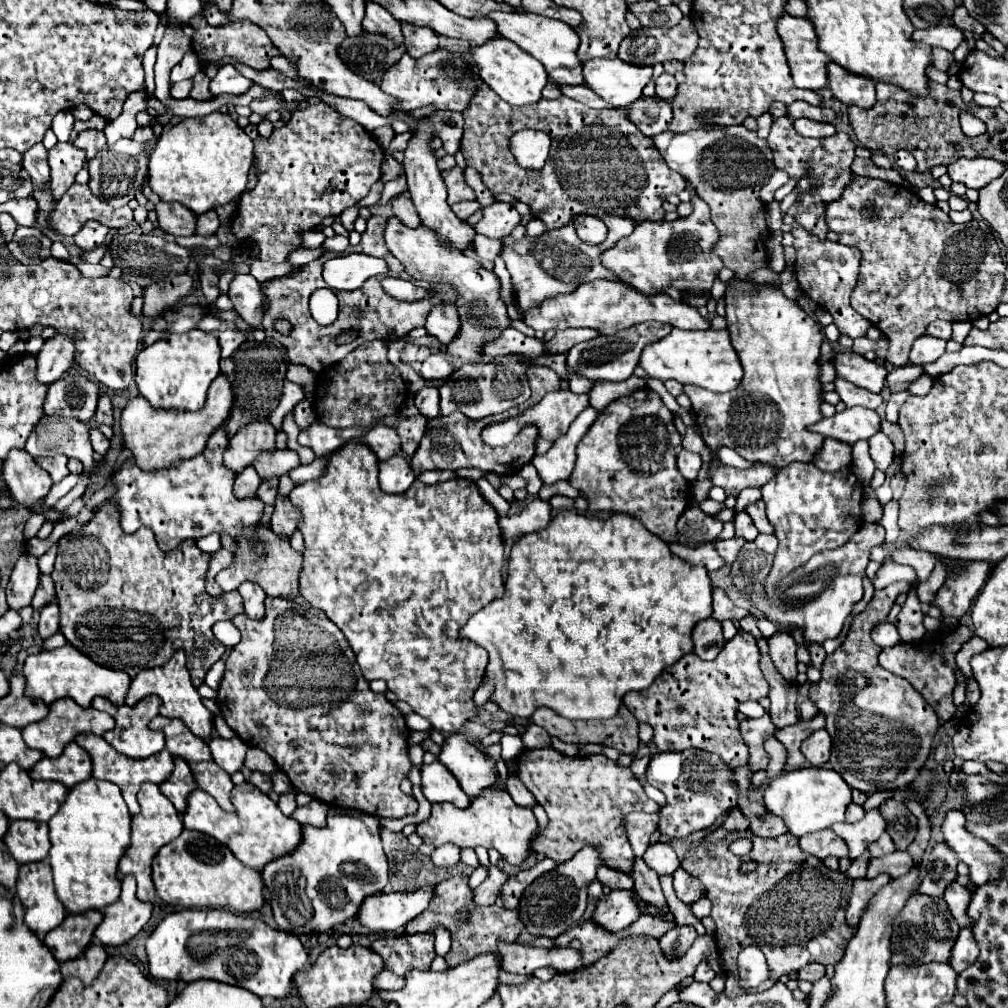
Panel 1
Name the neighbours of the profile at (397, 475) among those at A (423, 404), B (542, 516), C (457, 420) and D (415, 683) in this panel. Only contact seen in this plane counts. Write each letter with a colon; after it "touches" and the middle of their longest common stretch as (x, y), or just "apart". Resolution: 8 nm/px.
A: apart
B: apart
C: touches (412, 468)
D: touches (386, 492)

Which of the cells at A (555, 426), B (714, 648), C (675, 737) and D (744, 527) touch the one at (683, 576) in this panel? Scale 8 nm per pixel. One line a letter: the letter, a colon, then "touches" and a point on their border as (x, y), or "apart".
A: apart
B: touches (693, 629)
C: touches (655, 679)
D: apart

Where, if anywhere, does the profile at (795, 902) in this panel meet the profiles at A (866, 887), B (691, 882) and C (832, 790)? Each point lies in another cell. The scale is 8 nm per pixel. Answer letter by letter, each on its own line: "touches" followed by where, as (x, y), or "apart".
A: touches (846, 908)
B: touches (695, 878)
C: touches (792, 835)

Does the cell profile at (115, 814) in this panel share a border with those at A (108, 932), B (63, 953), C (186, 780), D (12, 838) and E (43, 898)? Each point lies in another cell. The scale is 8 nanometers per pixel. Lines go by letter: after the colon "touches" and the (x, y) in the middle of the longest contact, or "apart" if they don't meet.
A: touches (117, 899)
B: touches (85, 912)
C: apart
D: touches (49, 840)
E: touches (55, 889)

